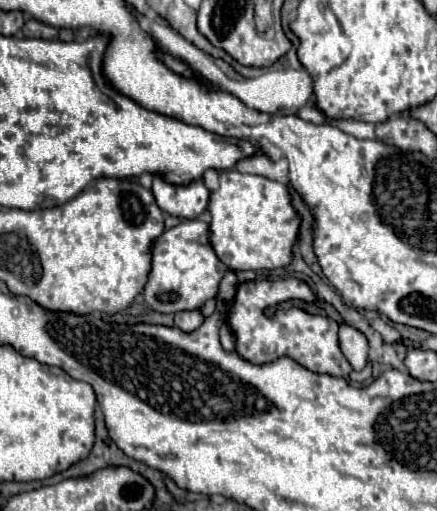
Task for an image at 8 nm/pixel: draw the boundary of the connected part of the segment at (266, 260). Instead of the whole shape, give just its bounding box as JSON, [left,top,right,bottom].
[207,171,301,271]

